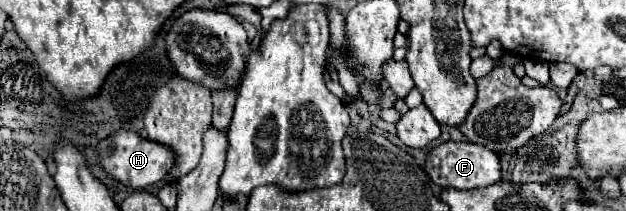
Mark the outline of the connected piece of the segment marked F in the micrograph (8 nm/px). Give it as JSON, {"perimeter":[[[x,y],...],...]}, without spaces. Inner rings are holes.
{"perimeter":[[[443,142],[427,154],[425,172],[429,178],[441,188],[457,188],[457,190],[473,190],[481,186],[491,186],[501,180],[501,160],[497,152],[483,148],[473,142]]]}

